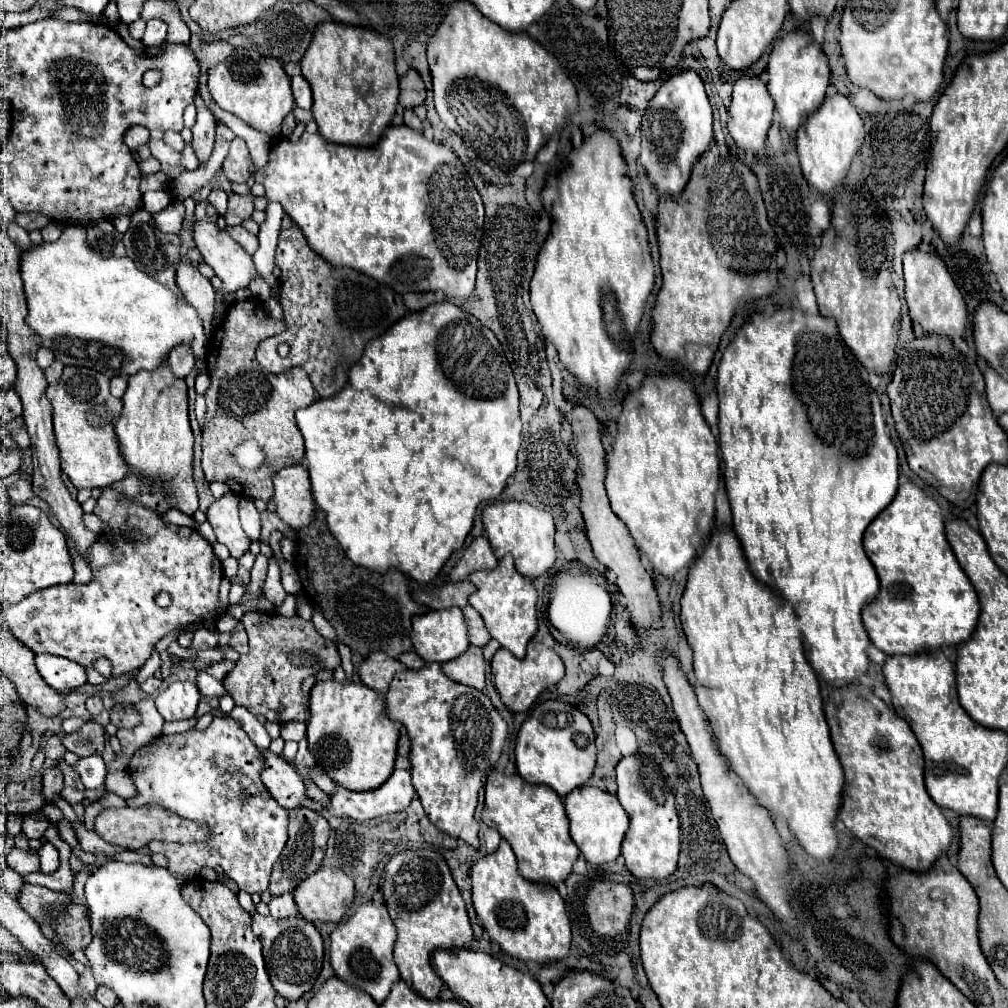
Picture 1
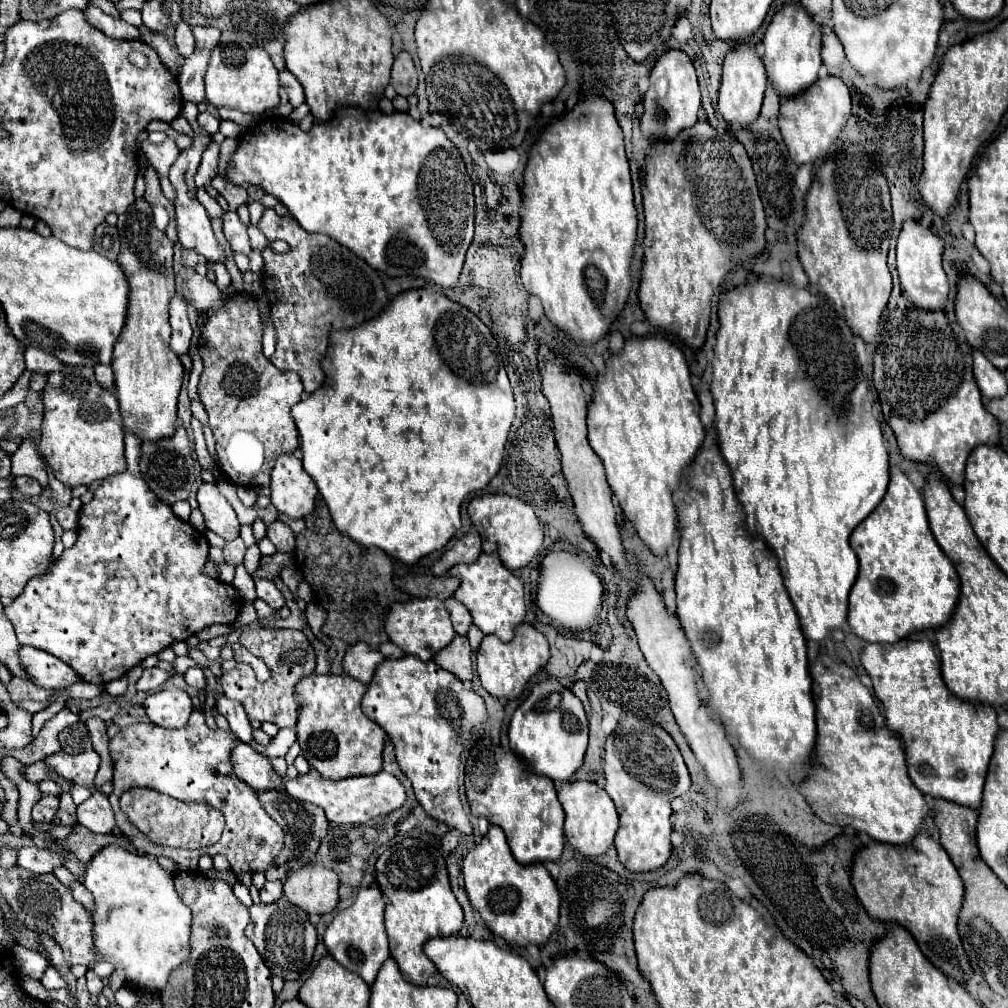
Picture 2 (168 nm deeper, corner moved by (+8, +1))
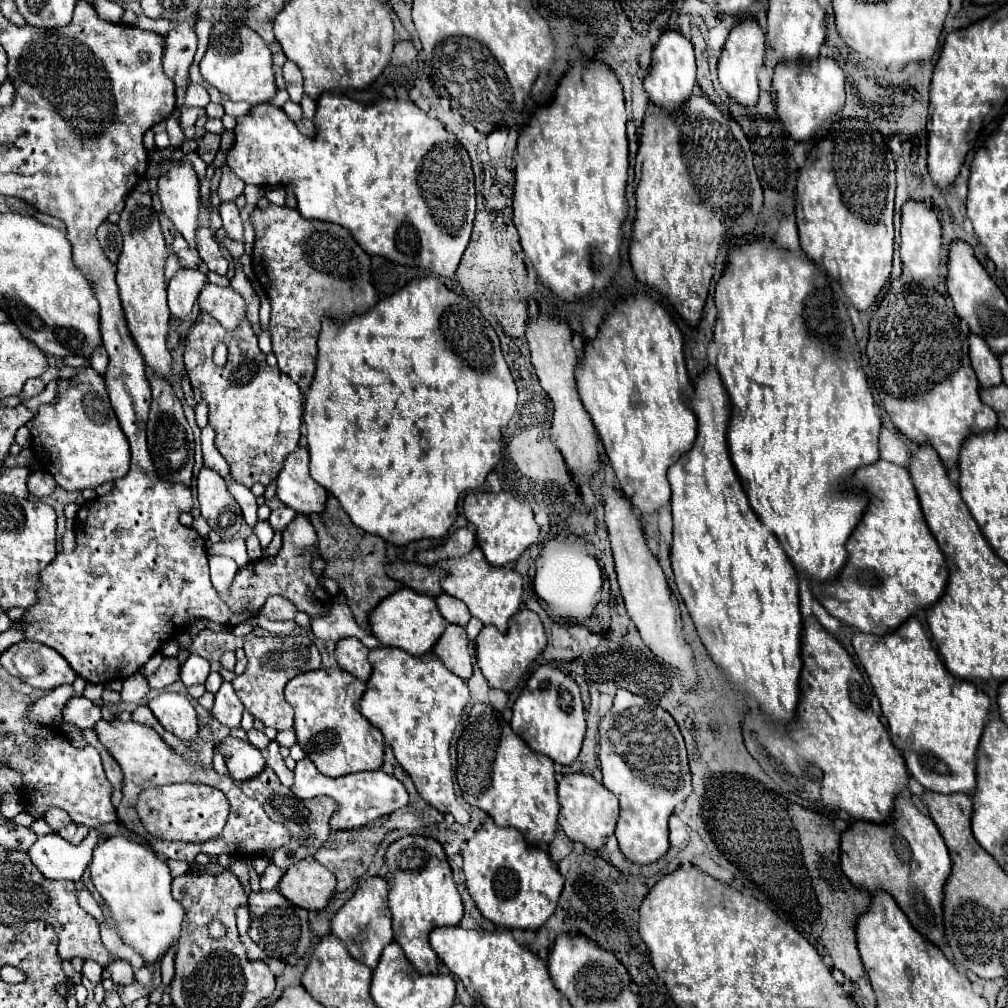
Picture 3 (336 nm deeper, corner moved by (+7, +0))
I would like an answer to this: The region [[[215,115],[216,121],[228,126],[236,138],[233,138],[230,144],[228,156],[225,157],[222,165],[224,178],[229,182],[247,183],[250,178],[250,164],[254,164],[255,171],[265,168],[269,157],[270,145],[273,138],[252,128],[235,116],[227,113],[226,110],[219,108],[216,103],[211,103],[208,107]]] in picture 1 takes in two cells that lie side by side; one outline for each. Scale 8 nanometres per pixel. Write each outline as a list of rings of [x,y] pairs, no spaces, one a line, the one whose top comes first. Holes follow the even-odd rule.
[[[214,102],[211,103],[208,109],[215,115],[216,121],[225,124],[225,126],[228,126],[229,129],[235,133],[236,137],[245,140],[255,171],[265,168],[273,138],[268,136],[268,134],[259,132],[259,130],[255,131],[255,128],[249,126],[247,122],[236,117],[235,114],[230,114],[227,113],[226,110],[222,110],[222,108],[219,108]]]
[[[233,138],[228,156],[225,157],[222,165],[224,178],[231,183],[247,183],[247,179],[252,175],[249,171],[250,164],[252,164],[252,160],[247,143],[242,138]]]

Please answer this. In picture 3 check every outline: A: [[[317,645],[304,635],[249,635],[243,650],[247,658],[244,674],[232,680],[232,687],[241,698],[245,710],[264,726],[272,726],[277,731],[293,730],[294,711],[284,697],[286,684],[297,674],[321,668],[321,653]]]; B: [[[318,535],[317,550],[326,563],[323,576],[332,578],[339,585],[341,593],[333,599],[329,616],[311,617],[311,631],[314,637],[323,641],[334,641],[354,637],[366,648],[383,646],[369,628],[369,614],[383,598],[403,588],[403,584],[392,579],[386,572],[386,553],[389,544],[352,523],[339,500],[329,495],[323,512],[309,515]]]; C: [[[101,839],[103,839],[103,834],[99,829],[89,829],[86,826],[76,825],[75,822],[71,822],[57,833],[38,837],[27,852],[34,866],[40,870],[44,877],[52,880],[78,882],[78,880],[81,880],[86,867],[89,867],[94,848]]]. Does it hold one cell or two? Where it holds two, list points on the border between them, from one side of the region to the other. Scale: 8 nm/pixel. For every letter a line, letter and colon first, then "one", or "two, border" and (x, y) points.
A: one
B: two, border (342, 592), (355, 621), (370, 633)
C: two, border (89, 829), (78, 844), (71, 843), (57, 833)

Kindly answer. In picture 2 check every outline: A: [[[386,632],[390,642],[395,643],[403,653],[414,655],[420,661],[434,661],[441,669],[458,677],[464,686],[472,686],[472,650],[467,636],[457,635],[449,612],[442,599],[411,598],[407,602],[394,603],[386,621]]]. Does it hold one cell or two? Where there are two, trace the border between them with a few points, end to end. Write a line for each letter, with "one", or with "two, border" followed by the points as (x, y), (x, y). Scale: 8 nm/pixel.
A: two, border (456, 634), (448, 644), (432, 657), (432, 660)

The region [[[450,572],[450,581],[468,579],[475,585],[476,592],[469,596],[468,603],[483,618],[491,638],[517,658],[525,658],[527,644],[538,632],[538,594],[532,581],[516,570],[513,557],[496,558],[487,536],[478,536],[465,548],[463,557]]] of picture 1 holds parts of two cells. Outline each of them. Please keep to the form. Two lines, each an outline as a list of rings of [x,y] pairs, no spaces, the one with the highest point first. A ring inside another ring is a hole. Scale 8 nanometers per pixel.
[[[486,535],[476,537],[467,548],[464,550],[463,557],[461,560],[455,564],[454,568],[450,571],[449,574],[450,581],[459,582],[465,579],[468,579],[469,574],[472,574],[473,571],[484,571],[492,570],[498,566],[498,558],[493,555],[493,549],[487,539]]]
[[[511,555],[498,559],[498,566],[492,570],[473,571],[468,580],[476,587],[476,592],[469,596],[468,603],[483,618],[491,638],[517,658],[525,658],[527,644],[534,639],[539,623],[536,608],[538,594],[532,581],[519,574]]]

